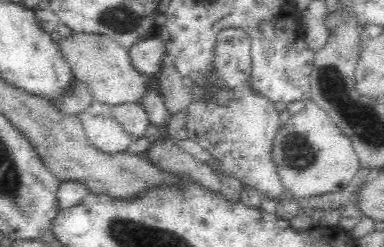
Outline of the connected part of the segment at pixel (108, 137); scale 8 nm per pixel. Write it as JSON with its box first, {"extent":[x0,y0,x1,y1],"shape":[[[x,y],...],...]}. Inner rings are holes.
{"extent":[77,103,132,154],"shape":[[[92,103],[77,116],[83,125],[86,140],[93,148],[106,154],[127,150],[132,137],[113,118],[110,105]]]}

